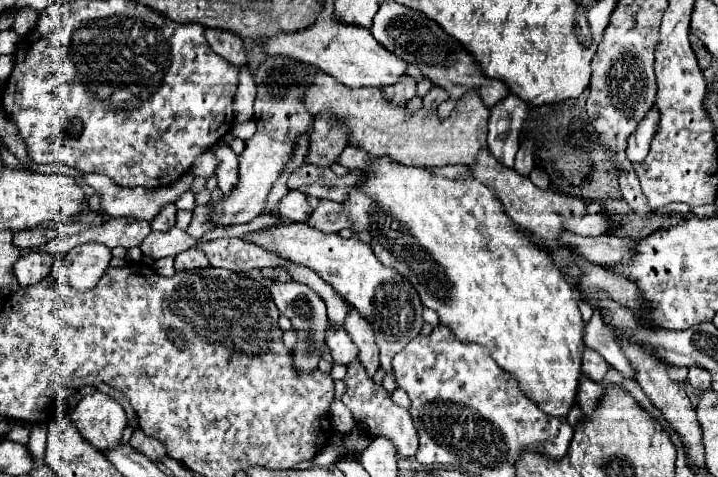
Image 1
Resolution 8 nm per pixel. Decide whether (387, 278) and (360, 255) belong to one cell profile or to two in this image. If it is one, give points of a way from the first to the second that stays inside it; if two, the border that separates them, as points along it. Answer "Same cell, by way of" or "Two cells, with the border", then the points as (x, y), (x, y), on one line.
Same cell, by way of (370, 273)

